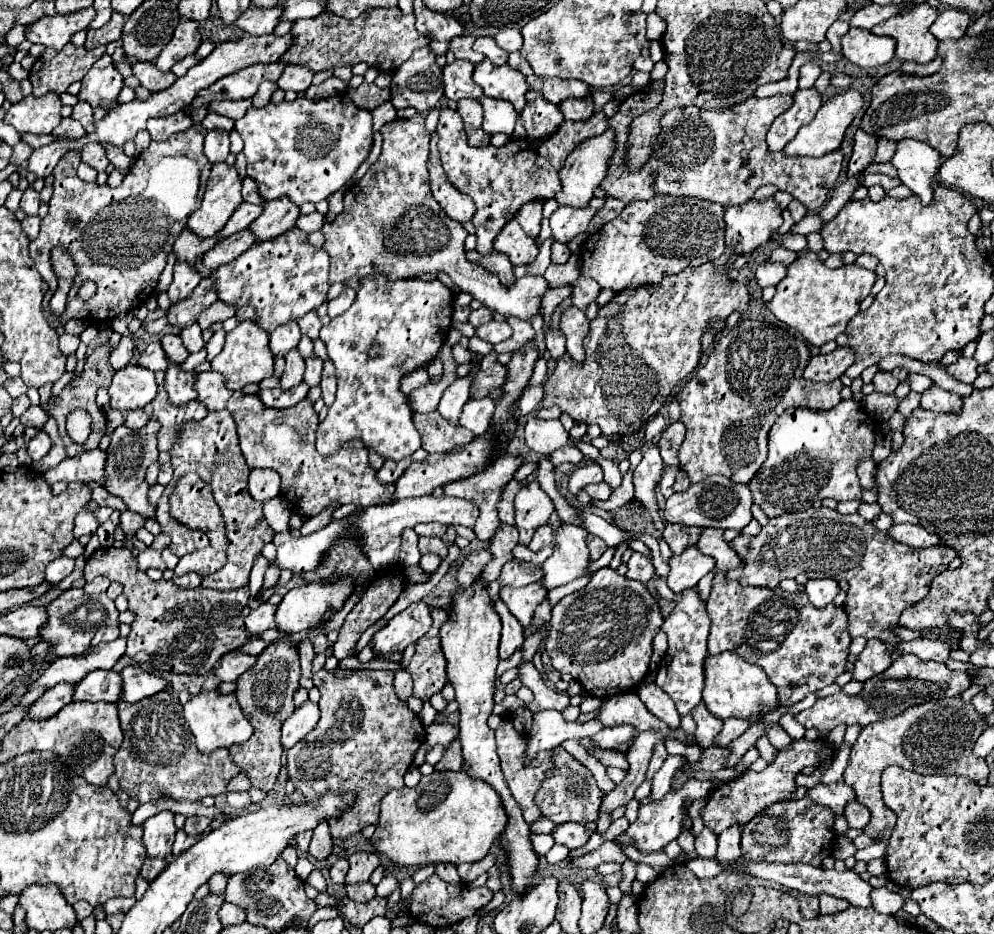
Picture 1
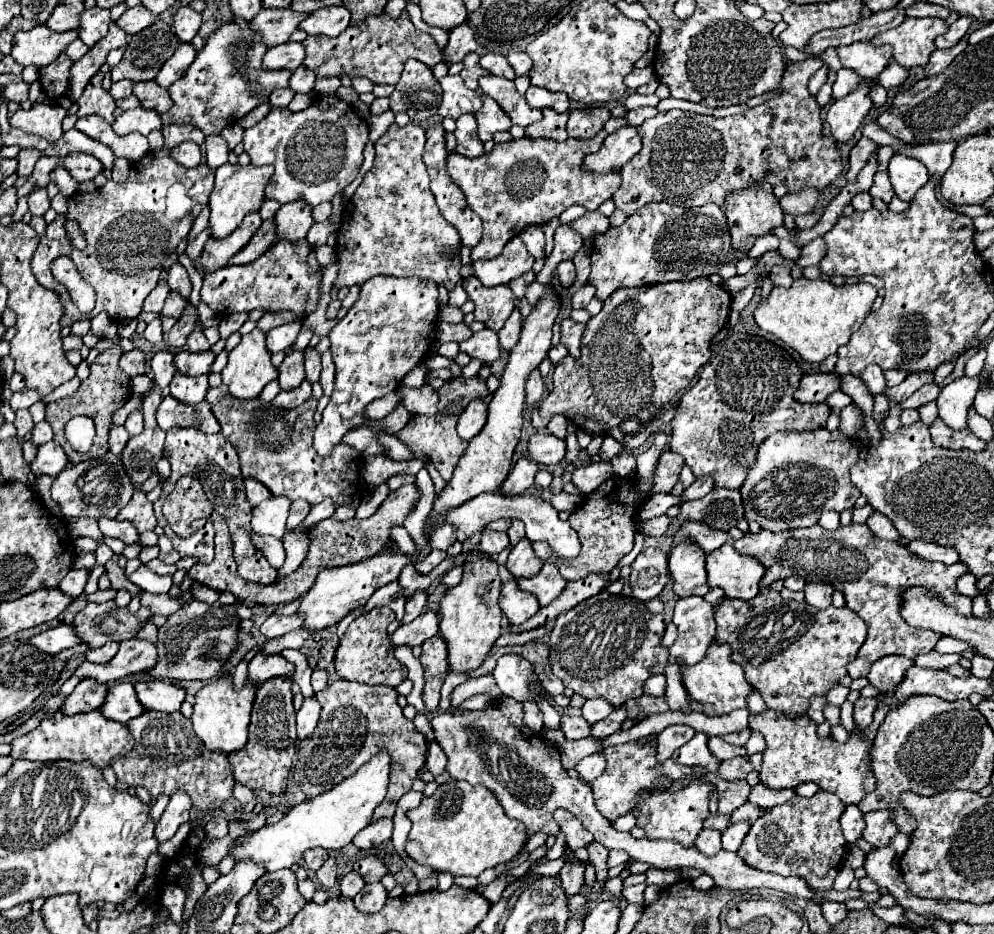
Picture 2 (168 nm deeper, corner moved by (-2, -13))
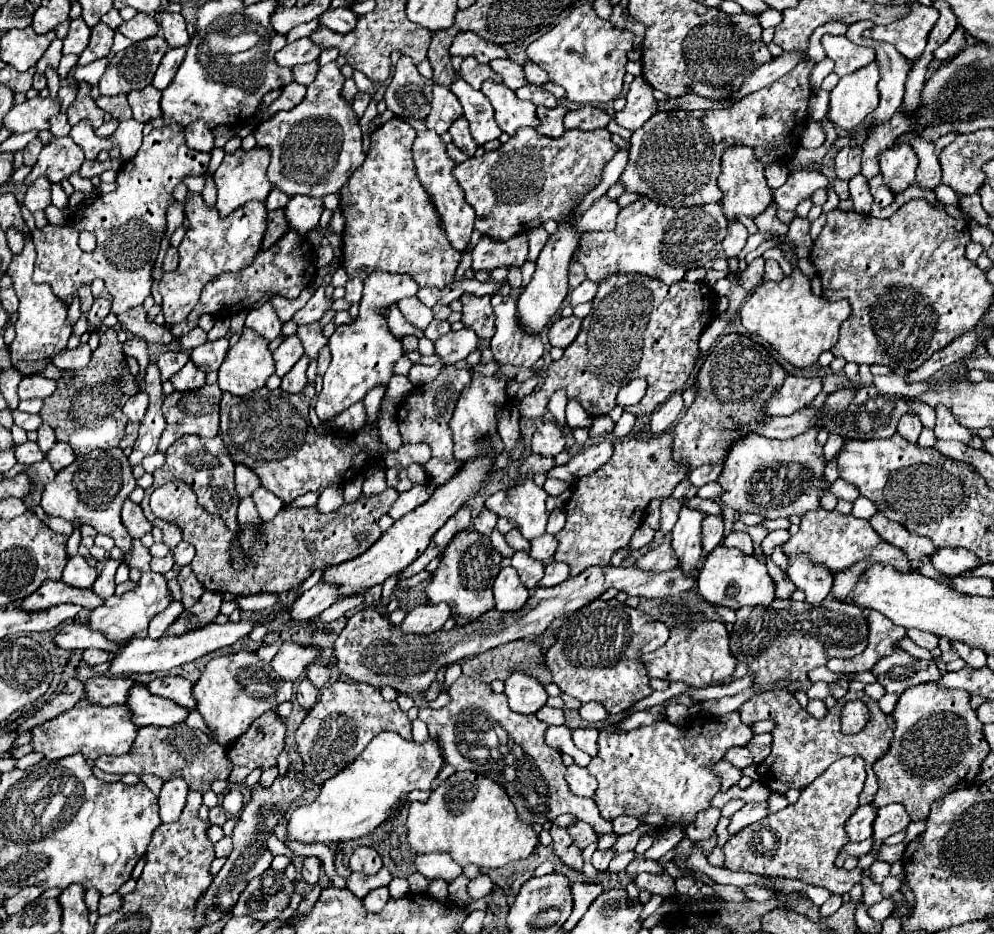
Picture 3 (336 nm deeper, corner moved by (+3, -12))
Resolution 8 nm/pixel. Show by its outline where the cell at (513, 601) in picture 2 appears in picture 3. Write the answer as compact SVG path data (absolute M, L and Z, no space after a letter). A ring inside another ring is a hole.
M503 567L493 583L495 609L499 611L517 611L529 599L527 587L519 581L519 575L513 567Z

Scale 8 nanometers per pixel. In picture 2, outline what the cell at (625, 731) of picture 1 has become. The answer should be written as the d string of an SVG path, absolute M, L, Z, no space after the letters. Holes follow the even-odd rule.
M598 750L598 752L582 758L582 760L576 764L576 770L578 770L578 774L580 774L588 784L592 784L592 782L604 772L604 766L606 766L604 754L602 754L602 750Z

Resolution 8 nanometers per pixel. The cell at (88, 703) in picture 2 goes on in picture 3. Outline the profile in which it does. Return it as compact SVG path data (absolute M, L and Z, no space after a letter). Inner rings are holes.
M93 677L85 681L87 699L101 705L117 705L127 701L127 693L131 691L131 685L135 685L133 679L125 677Z

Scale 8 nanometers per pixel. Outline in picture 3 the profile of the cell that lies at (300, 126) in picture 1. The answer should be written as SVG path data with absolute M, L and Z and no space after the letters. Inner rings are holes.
M335 63L321 67L315 81L307 87L305 99L297 107L279 111L273 119L261 123L253 131L257 145L271 151L271 165L267 173L271 185L291 197L325 197L329 193L337 193L351 173L365 161L359 117L351 103L341 97L343 81L345 77Z

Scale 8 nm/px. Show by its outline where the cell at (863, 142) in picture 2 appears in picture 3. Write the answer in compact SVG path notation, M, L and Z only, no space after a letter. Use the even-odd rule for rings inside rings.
M845 147L835 157L835 173L839 179L849 181L861 171L861 147Z

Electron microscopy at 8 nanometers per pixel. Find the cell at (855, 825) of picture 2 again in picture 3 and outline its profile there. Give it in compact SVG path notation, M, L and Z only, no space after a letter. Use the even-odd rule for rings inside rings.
M865 805L865 807L859 807L851 815L851 819L847 821L847 827L845 827L849 841L863 841L863 839L869 839L871 837L875 813L877 813L875 807Z

